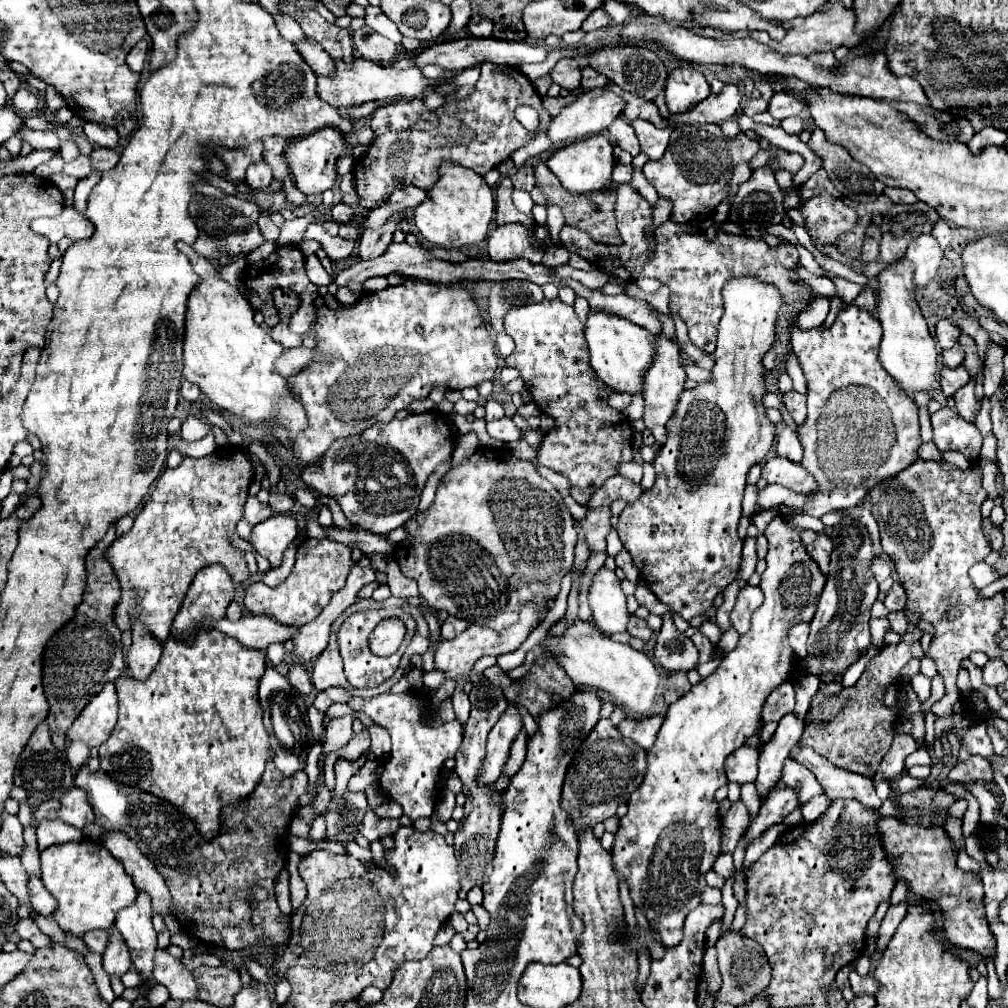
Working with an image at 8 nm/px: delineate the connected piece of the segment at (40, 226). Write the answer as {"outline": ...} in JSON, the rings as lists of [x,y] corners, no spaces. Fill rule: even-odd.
{"outline":[[[65,208],[55,218],[37,218],[31,222],[31,230],[41,236],[47,236],[51,244],[57,244],[65,236],[81,240],[93,234],[93,226],[89,224],[89,220],[75,208]]]}

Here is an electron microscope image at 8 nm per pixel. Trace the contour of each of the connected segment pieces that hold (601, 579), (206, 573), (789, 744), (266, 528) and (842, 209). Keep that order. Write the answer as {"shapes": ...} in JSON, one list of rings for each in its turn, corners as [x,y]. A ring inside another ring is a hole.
{"shapes":[[[[599,568],[593,576],[589,588],[589,606],[593,612],[593,622],[603,634],[617,634],[627,632],[629,612],[625,594],[621,590],[621,582],[613,570]]],[[[211,564],[211,566],[201,568],[187,590],[187,596],[183,600],[179,614],[173,620],[171,634],[189,636],[191,632],[195,632],[201,626],[213,626],[219,618],[225,616],[225,610],[227,610],[229,602],[233,600],[233,596],[235,596],[235,584],[229,576],[229,572],[221,564]]],[[[789,712],[781,718],[779,728],[775,730],[773,738],[761,746],[759,776],[755,780],[755,786],[761,798],[769,790],[773,790],[777,782],[781,780],[783,762],[789,758],[793,746],[799,742],[801,732],[803,732],[803,720],[795,712]]],[[[273,514],[251,530],[251,544],[263,558],[271,562],[273,568],[277,568],[283,562],[283,552],[297,538],[297,534],[299,528],[295,518],[287,514]]],[[[821,192],[799,206],[801,216],[805,218],[805,230],[809,232],[815,248],[827,256],[825,246],[837,246],[841,234],[851,232],[859,220],[857,212],[847,206],[843,200]]]]}

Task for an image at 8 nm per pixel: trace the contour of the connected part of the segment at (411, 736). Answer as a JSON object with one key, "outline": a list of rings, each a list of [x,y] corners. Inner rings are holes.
{"outline":[[[411,606],[411,615],[415,617],[417,622],[417,632],[411,640],[409,652],[407,656],[402,657],[403,664],[398,667],[391,680],[387,680],[385,684],[381,684],[379,688],[373,690],[357,690],[357,696],[351,696],[351,700],[347,702],[347,706],[355,712],[363,712],[367,714],[377,726],[383,726],[393,740],[393,750],[389,754],[389,758],[383,764],[383,772],[379,778],[379,786],[381,790],[391,796],[395,802],[401,804],[403,814],[407,814],[411,820],[419,820],[419,818],[431,818],[433,810],[435,810],[435,800],[439,794],[439,778],[441,778],[441,768],[443,762],[447,758],[453,758],[457,748],[461,746],[461,738],[463,738],[463,724],[459,720],[453,722],[443,722],[441,726],[429,726],[427,724],[427,710],[423,706],[423,702],[427,702],[427,698],[423,694],[413,694],[413,692],[403,692],[403,694],[381,694],[387,690],[387,686],[393,686],[404,673],[404,664],[406,664],[411,654],[421,654],[415,652],[417,644],[423,644],[423,652],[429,646],[429,626],[421,616],[421,609],[419,607]],[[379,694],[379,696],[377,696]],[[375,696],[375,698],[371,698]],[[369,698],[369,700],[365,700]]]}

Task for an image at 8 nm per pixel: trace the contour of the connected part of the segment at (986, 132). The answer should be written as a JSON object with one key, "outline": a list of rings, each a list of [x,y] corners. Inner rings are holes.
{"outline":[[[983,128],[981,132],[973,134],[973,138],[967,142],[967,148],[977,156],[983,148],[987,146],[1003,146],[1003,142],[1007,140],[1007,132],[1005,130],[997,130],[997,128]]]}

